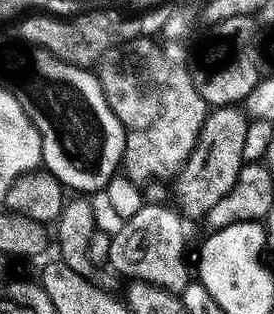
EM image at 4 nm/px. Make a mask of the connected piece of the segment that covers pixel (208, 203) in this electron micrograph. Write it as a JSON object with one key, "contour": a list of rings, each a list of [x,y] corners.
{"contour":[[[236,105],[218,106],[208,111],[193,150],[171,182],[172,205],[186,219],[204,219],[205,214],[211,212],[211,208],[215,208],[215,204],[219,204],[227,192],[231,192],[243,165],[241,153],[249,124],[250,119],[244,109]]]}

